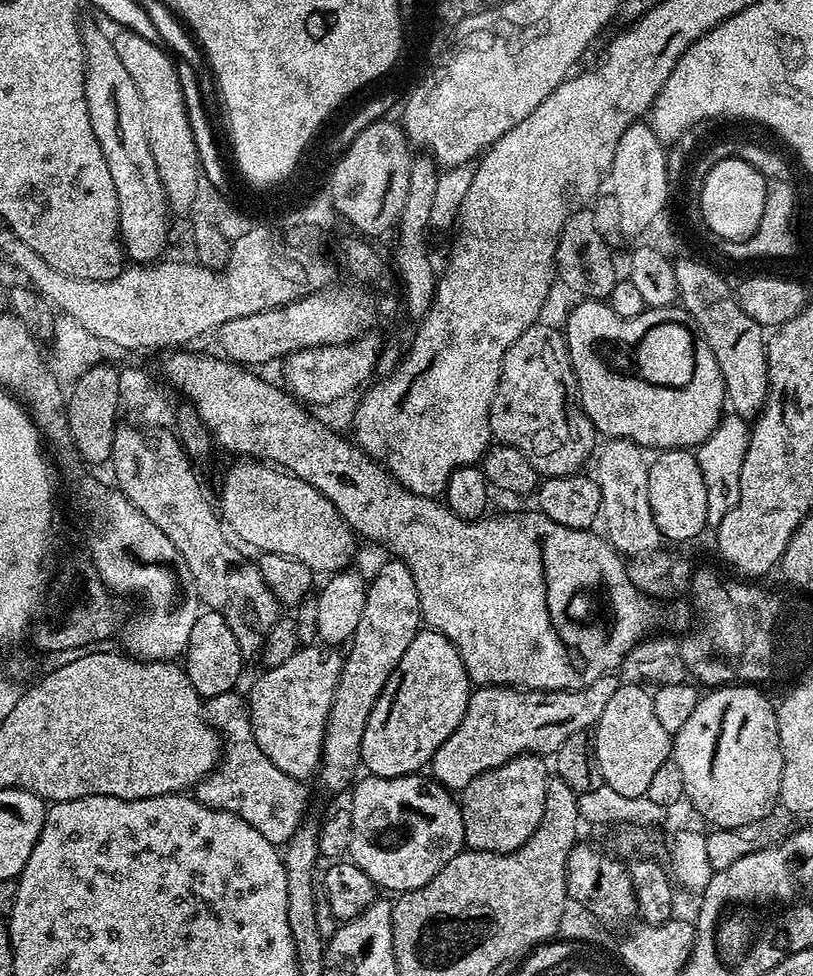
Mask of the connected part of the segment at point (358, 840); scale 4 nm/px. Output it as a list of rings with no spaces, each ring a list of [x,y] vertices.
[[[368,774],[365,780],[357,779],[351,789],[353,837],[350,860],[369,876],[377,889],[389,888],[392,894],[399,894],[426,886],[426,882],[430,882],[430,878],[434,878],[434,874],[438,874],[438,870],[442,870],[442,866],[446,866],[446,862],[450,862],[450,858],[457,856],[465,847],[457,797],[439,780],[425,776],[413,774],[385,778]]]

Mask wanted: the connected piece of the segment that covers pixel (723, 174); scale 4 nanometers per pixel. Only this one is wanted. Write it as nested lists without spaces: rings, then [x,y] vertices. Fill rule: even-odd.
[[[741,160],[718,162],[704,178],[698,207],[704,224],[724,240],[746,240],[758,230],[766,206],[769,181],[754,166]]]

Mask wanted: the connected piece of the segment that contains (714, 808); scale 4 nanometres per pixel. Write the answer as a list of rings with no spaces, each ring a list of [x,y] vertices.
[[[726,686],[717,687],[715,690],[709,691],[707,694],[701,695],[700,701],[696,703],[694,706],[694,714],[690,714],[690,718],[686,718],[686,726],[682,726],[682,730],[678,730],[674,733],[674,739],[672,742],[672,755],[671,759],[674,759],[678,762],[678,770],[682,770],[682,782],[684,783],[684,794],[687,800],[687,803],[692,803],[694,807],[697,808],[698,811],[701,812],[702,815],[705,816],[706,819],[712,823],[712,826],[715,826],[720,830],[748,830],[744,828],[748,828],[751,824],[756,824],[759,820],[764,820],[768,815],[772,812],[772,807],[777,807],[778,801],[780,799],[780,783],[782,782],[782,750],[780,749],[780,735],[778,734],[778,722],[776,721],[776,708],[774,704],[771,704],[770,701],[767,700],[766,697],[763,696],[762,693],[759,692],[759,687],[750,686],[754,688],[726,688]]]

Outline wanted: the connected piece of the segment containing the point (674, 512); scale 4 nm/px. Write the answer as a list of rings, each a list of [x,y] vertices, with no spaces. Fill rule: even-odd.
[[[664,450],[648,466],[650,474],[650,510],[661,537],[668,540],[692,540],[709,527],[706,514],[706,482],[698,470],[695,455],[688,450]]]

